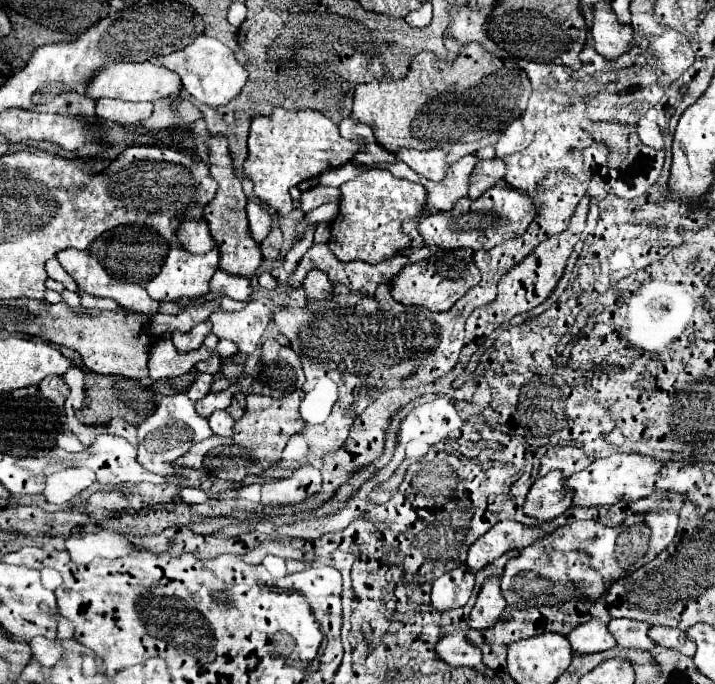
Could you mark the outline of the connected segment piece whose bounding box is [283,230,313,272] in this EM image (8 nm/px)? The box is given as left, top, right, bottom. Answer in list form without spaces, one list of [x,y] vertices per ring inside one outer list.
[[[307,230],[307,234],[303,236],[303,240],[299,240],[299,242],[287,252],[287,256],[285,256],[285,260],[283,260],[283,270],[285,270],[285,272],[293,272],[293,270],[297,268],[299,260],[303,258],[303,254],[311,248],[311,244],[313,244],[313,230]]]

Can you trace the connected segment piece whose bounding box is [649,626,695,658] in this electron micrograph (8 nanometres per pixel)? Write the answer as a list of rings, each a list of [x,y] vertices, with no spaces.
[[[653,626],[653,628],[649,628],[649,638],[659,646],[677,650],[689,658],[693,658],[693,654],[695,654],[695,644],[691,644],[691,640],[687,640],[687,634],[683,630]]]

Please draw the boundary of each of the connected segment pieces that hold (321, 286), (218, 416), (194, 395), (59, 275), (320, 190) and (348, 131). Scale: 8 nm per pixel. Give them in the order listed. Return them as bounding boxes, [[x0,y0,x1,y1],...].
[[303,272,333,302],[209,410,235,436],[187,374,213,402],[47,258,77,290],[301,186,341,212],[339,118,373,140]]

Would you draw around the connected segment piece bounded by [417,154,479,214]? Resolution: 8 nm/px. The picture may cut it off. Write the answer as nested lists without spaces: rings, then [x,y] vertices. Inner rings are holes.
[[[475,154],[463,156],[461,160],[453,162],[447,170],[447,176],[439,182],[427,180],[423,176],[417,178],[417,184],[421,184],[427,190],[427,200],[425,200],[425,212],[435,214],[443,210],[451,210],[459,198],[467,196],[467,180],[471,170],[479,158]]]

